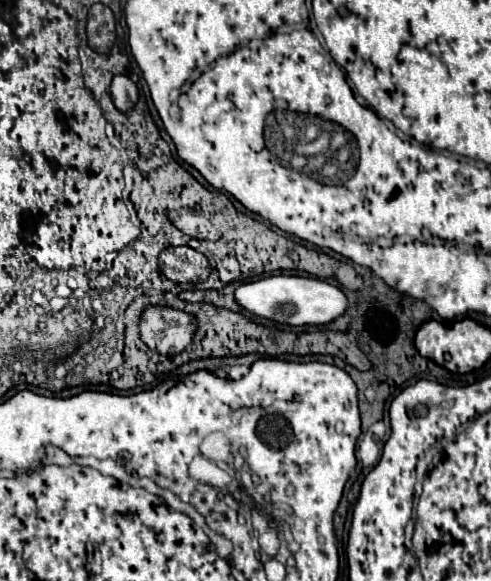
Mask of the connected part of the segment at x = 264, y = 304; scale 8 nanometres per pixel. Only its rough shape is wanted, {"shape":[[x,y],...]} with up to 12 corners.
{"shape":[[306,276],[238,286],[236,302],[280,324],[324,326],[344,314],[338,286]]}

